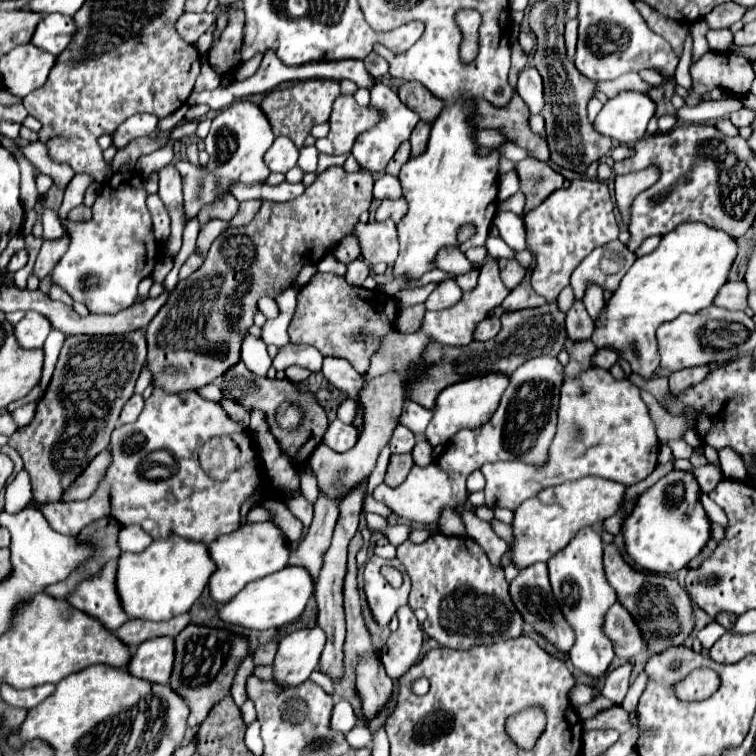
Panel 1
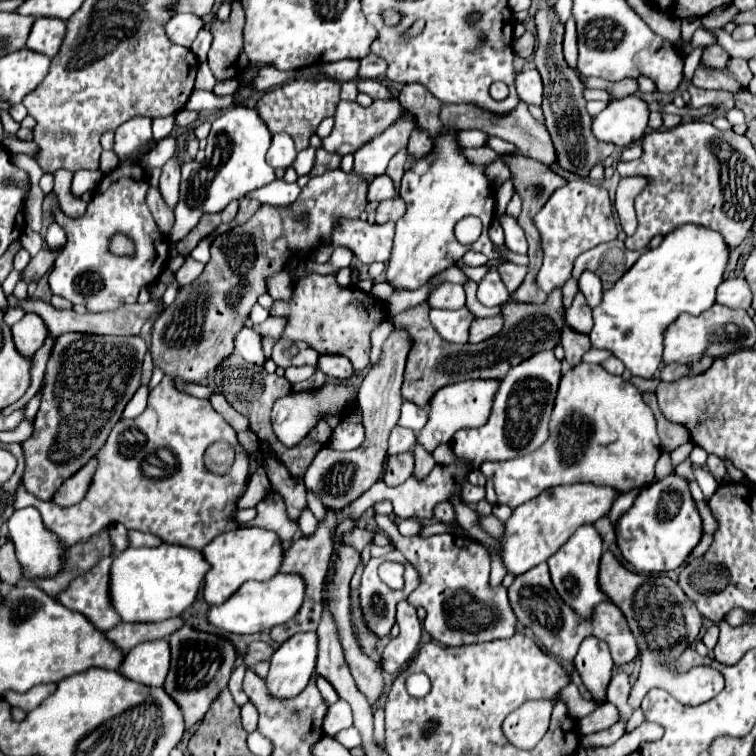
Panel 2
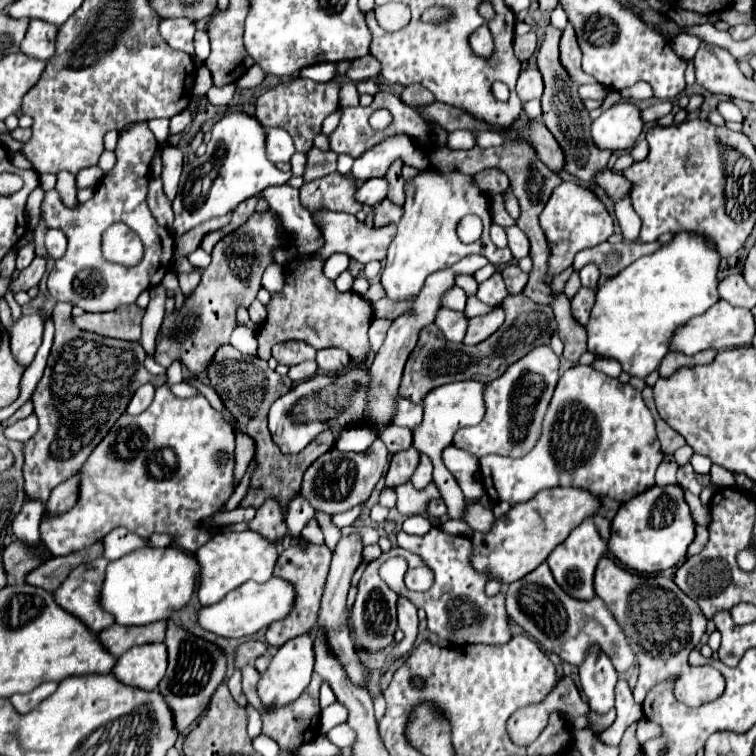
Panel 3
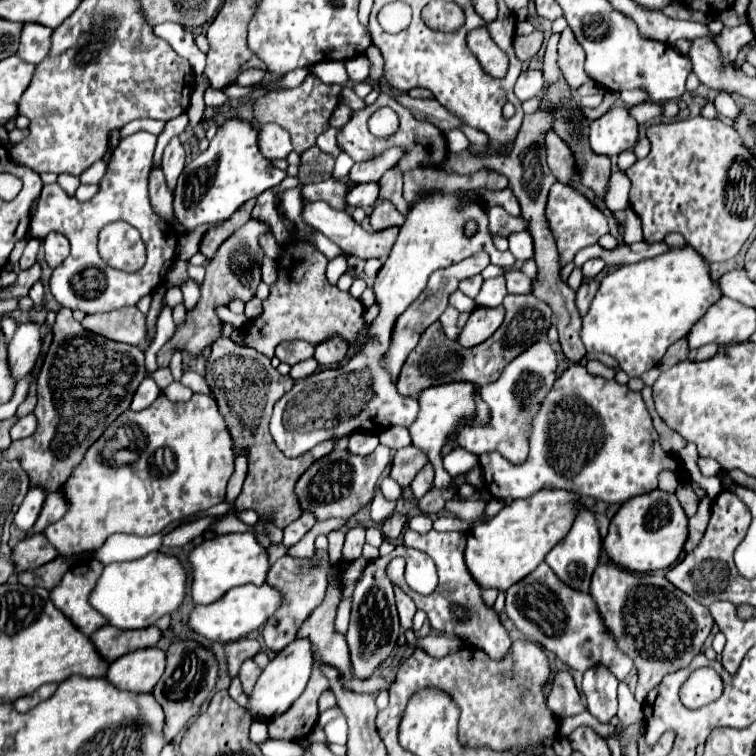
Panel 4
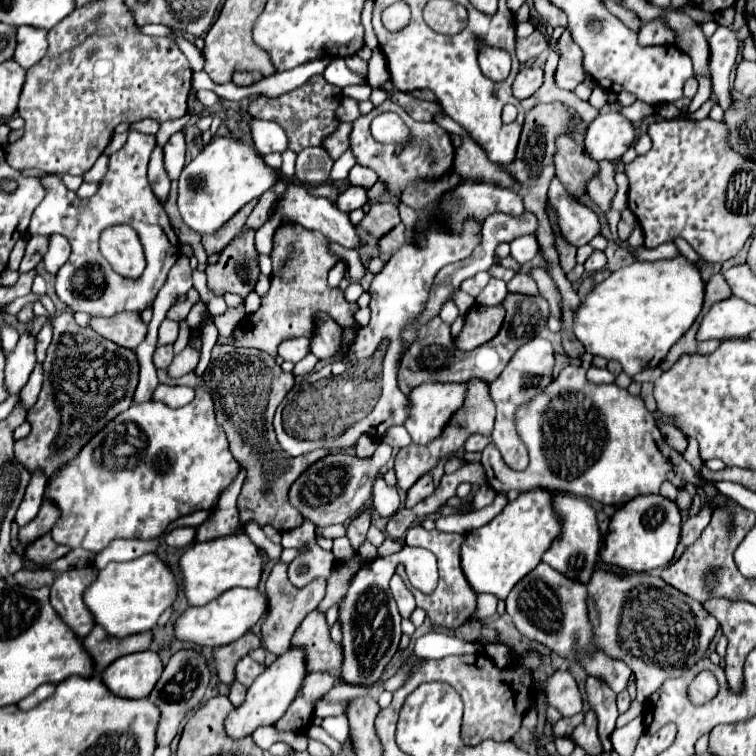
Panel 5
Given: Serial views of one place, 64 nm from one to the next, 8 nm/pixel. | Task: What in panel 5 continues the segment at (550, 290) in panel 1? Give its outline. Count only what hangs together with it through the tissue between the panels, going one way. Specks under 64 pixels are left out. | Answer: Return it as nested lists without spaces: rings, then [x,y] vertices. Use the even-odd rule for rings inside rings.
[[[556,176],[548,188],[548,200],[556,208],[562,234],[572,246],[584,246],[596,234],[600,234],[598,216],[590,208],[582,206],[580,200],[576,200]]]

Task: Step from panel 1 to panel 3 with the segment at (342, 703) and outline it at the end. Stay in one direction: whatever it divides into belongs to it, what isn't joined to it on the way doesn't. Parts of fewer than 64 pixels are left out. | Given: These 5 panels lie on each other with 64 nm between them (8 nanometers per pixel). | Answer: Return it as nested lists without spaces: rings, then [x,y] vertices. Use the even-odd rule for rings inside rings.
[[[334,702],[332,706],[328,706],[328,708],[322,710],[322,716],[320,716],[320,732],[326,734],[330,728],[334,728],[334,726],[346,722],[346,720],[348,720],[348,710],[344,710],[342,704]]]

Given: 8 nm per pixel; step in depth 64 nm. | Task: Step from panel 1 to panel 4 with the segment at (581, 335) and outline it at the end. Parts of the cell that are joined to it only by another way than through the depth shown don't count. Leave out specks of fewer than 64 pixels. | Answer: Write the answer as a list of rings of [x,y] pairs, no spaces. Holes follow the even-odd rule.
[[[584,280],[582,286],[580,286],[578,292],[576,292],[576,306],[578,306],[578,310],[580,310],[580,316],[584,316],[584,314],[588,312],[594,294],[596,294],[596,282]]]

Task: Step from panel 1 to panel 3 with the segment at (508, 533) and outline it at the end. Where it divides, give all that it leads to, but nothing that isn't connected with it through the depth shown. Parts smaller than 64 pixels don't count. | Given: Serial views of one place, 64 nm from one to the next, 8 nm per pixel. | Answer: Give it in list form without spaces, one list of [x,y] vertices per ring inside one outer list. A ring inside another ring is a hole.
[[[470,502],[466,504],[464,508],[464,516],[462,520],[472,528],[472,530],[478,530],[478,532],[488,532],[494,524],[494,514],[490,508],[484,508],[480,502]]]

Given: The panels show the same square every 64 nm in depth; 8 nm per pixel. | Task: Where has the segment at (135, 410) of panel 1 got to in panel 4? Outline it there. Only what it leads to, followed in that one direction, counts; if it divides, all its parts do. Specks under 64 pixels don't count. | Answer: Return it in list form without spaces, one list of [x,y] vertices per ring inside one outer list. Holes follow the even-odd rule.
[[[146,376],[146,378],[140,382],[140,386],[138,386],[130,408],[132,408],[132,410],[148,408],[148,406],[158,398],[158,394],[160,394],[160,388],[156,386],[156,382],[154,382],[150,376]]]

